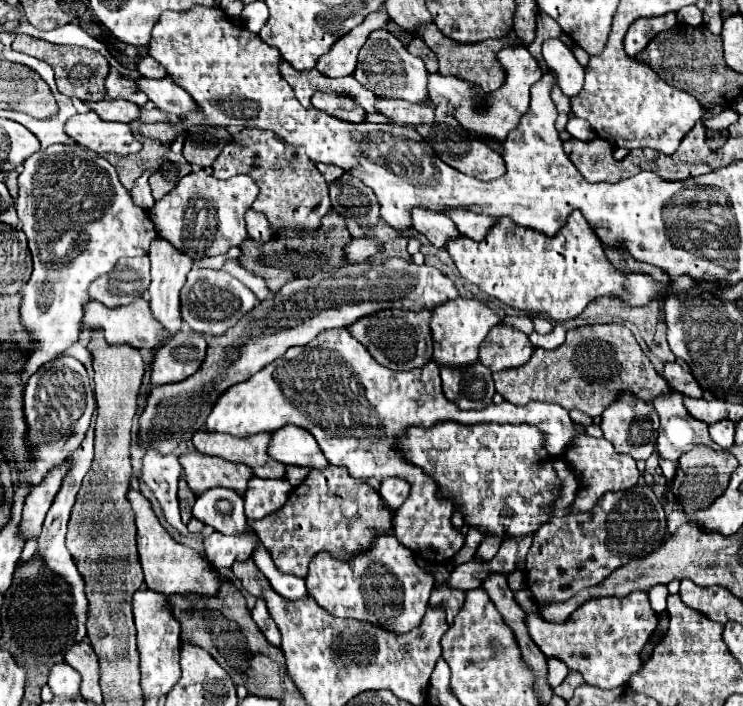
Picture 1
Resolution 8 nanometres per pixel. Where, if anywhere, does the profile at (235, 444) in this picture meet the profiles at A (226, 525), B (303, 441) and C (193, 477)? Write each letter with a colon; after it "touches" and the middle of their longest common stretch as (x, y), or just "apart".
A: apart
B: touches (271, 456)
C: touches (224, 459)

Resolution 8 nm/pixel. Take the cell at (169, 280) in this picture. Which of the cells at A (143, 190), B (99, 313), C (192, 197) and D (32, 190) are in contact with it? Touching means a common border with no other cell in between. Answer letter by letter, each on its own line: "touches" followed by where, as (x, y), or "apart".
A: apart
B: touches (158, 319)
C: touches (176, 248)
D: touches (150, 244)

